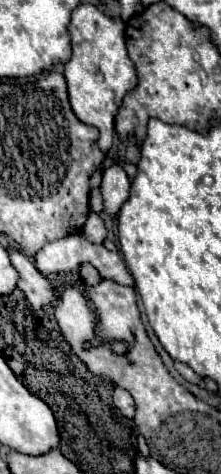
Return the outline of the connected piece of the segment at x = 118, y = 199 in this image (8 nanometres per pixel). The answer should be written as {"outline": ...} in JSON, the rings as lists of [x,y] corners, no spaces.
{"outline":[[[114,164],[104,172],[100,192],[102,192],[102,200],[104,200],[104,214],[108,218],[114,218],[130,196],[130,178],[126,176],[126,172],[120,166]]]}

